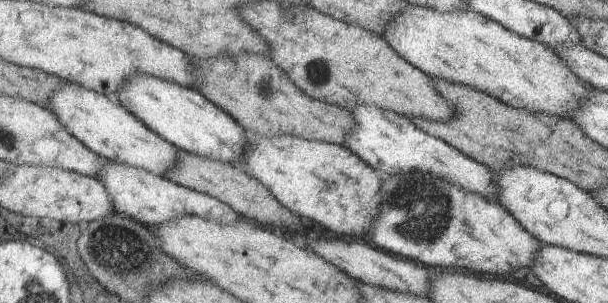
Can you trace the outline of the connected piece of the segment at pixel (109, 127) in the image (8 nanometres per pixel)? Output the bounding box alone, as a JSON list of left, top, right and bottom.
[49,82,180,176]

